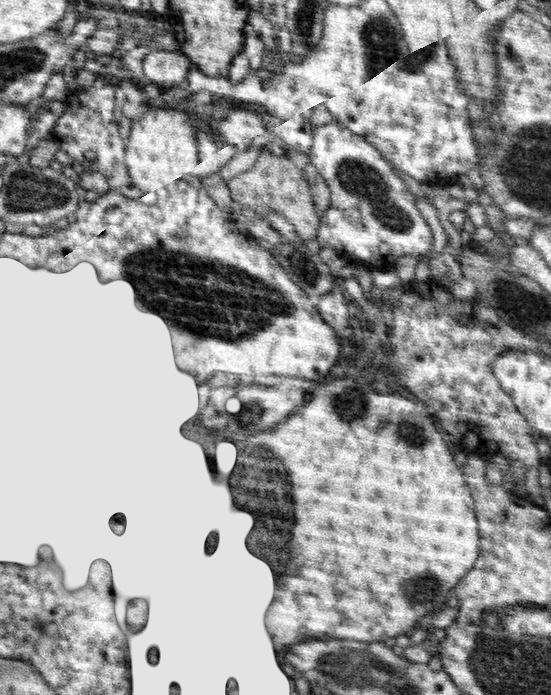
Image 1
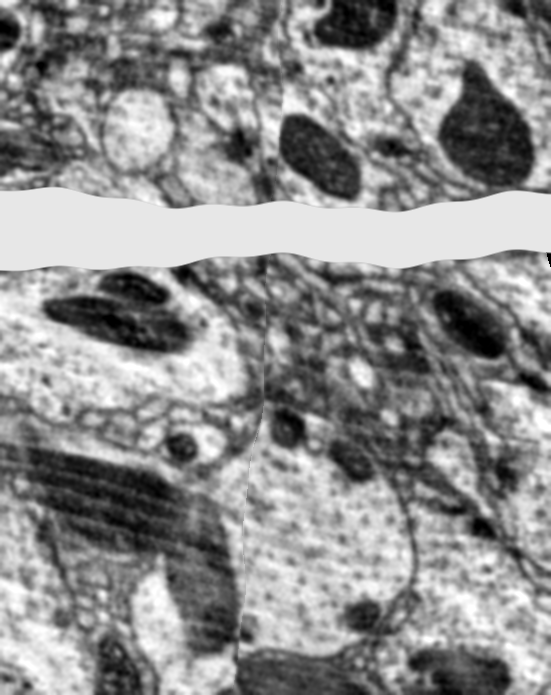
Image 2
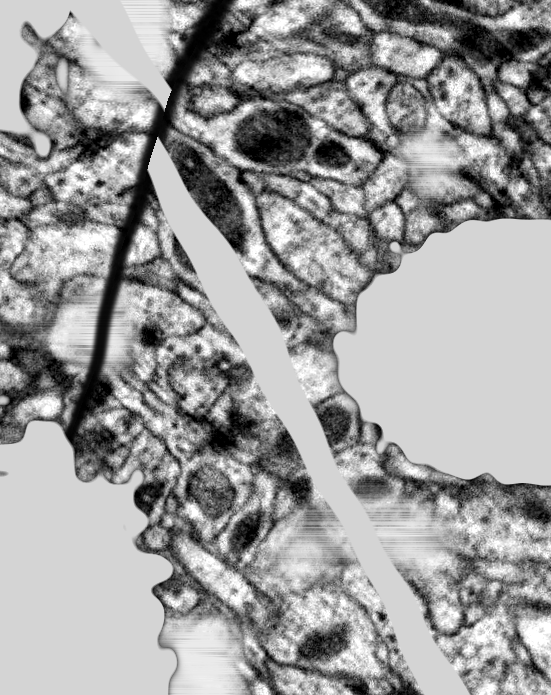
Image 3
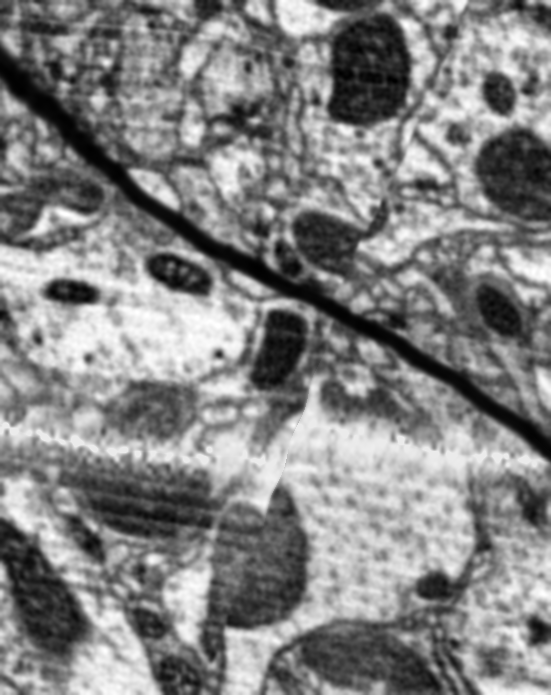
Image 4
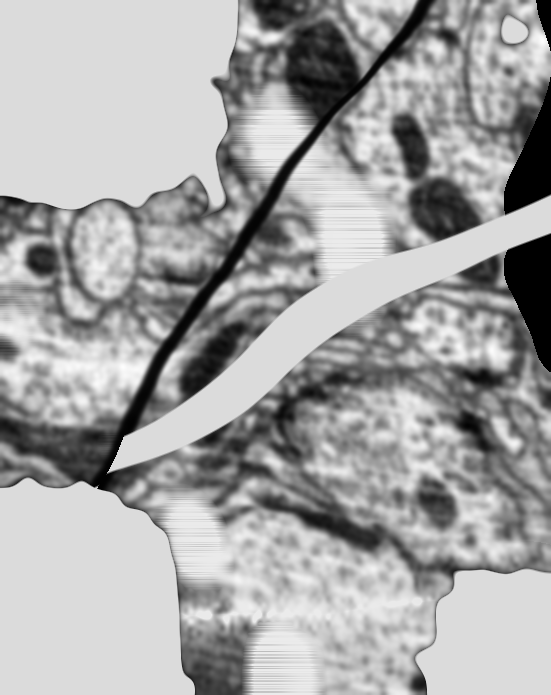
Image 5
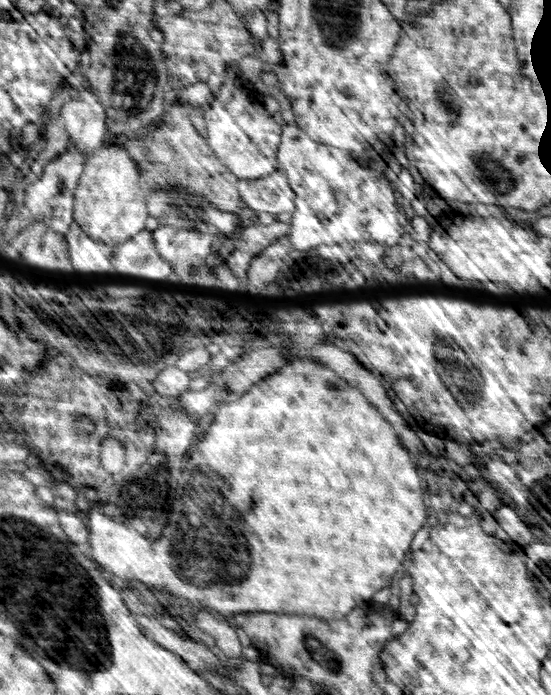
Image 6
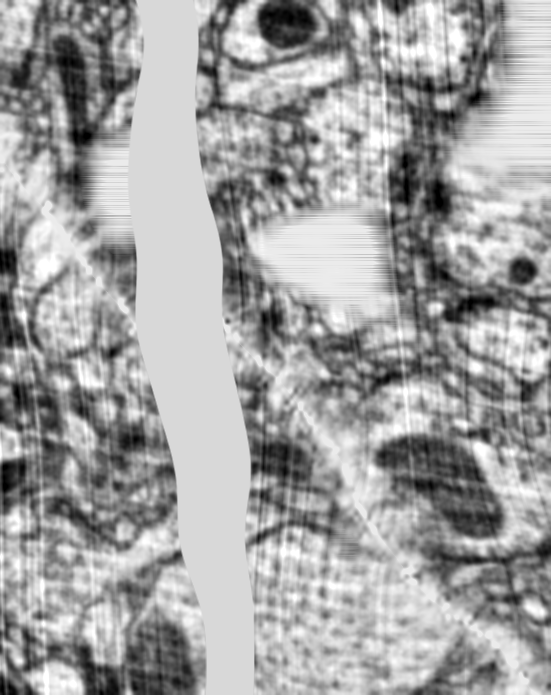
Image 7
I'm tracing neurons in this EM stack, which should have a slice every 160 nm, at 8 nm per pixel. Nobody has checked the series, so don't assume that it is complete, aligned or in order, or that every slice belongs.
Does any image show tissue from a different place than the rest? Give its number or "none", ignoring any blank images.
3

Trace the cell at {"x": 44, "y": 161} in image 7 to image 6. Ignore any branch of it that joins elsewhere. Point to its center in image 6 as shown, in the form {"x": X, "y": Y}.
{"x": 84, "y": 118}

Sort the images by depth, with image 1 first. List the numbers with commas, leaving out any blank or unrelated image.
1, 2, 4, 5, 6, 7

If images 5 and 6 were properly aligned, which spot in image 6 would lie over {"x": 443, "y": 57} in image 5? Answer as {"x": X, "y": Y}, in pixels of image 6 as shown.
{"x": 485, "y": 6}

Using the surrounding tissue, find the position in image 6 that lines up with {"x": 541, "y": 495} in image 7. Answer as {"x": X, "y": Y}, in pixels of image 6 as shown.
{"x": 538, "y": 370}

